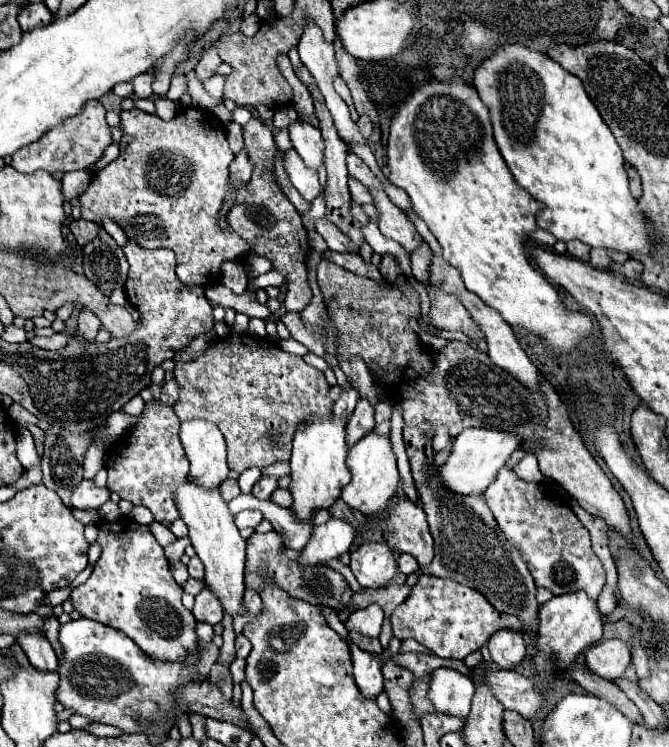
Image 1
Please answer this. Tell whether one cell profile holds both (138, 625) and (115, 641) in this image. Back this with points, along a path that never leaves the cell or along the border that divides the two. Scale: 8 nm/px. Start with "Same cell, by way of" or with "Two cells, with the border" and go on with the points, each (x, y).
Two cells, with the border (82, 617), (87, 617), (88, 619), (104, 623), (104, 625), (119, 629), (128, 635), (152, 659), (178, 663)

